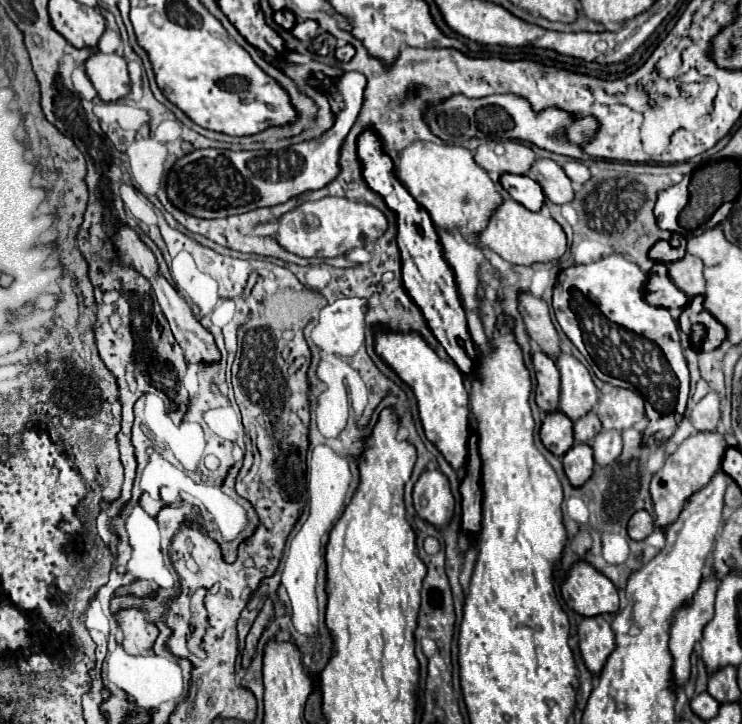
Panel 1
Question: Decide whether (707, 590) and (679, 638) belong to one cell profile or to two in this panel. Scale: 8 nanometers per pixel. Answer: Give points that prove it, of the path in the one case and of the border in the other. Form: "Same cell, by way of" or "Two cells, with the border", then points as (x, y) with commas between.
Same cell, by way of (686, 628)

